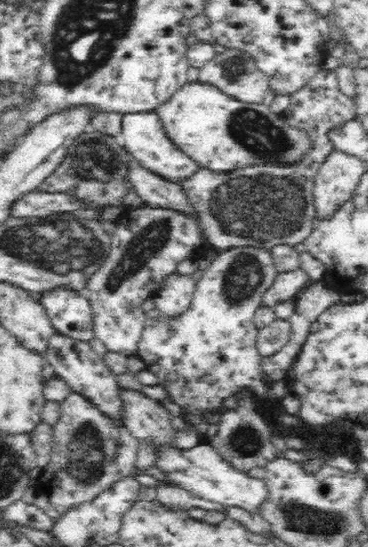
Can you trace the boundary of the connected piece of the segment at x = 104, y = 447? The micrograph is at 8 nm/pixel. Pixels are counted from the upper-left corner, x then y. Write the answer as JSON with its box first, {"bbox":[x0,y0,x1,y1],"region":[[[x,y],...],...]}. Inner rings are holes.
{"bbox":[34,391,139,519],"region":[[[74,391],[60,401],[58,422],[53,424],[53,450],[50,463],[34,484],[35,506],[48,512],[52,519],[73,505],[90,500],[116,479],[133,477],[138,466],[139,443],[123,425],[106,418],[85,397]]]}

